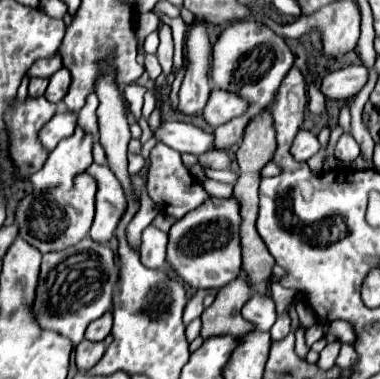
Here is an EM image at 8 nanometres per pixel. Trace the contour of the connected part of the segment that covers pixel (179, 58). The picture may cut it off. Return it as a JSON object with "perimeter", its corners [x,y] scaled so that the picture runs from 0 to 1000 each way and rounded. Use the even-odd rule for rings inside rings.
{"perimeter":[[[429,45],[429,61],[439,61],[455,77],[455,108],[461,108],[461,177],[482,172],[482,108],[487,108],[487,87],[492,87],[492,66],[476,50],[445,50]]]}

